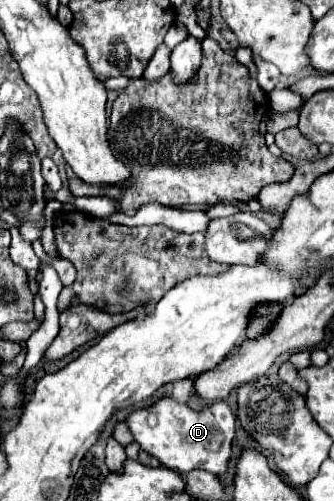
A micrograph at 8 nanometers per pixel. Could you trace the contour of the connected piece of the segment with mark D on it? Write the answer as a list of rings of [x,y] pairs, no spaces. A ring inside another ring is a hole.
[[[164,397],[150,409],[138,409],[130,413],[126,425],[130,427],[138,445],[168,469],[180,473],[204,469],[212,475],[224,475],[228,471],[236,417],[226,401],[216,401],[210,407],[196,411],[172,397]]]

